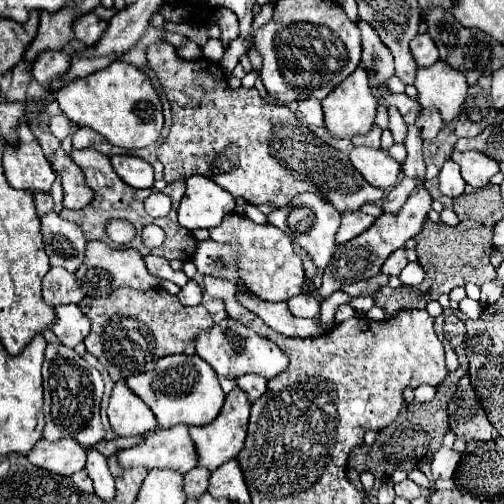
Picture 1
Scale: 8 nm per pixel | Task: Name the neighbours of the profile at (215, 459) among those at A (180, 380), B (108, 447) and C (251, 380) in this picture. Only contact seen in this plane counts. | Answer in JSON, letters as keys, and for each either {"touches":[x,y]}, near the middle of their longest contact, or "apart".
{"A":{"touches":[213,419]},"B":"apart","C":{"touches":[245,392]}}

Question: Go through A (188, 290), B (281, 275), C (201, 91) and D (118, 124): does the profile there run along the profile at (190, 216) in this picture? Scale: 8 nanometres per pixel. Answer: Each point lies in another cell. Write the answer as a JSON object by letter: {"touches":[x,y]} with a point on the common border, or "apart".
{"A":"apart","B":{"touches":[221,220]},"C":{"touches":[214,182]},"D":"apart"}

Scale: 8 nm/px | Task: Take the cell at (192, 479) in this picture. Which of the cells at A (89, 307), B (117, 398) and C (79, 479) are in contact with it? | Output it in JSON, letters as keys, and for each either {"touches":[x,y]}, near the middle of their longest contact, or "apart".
{"A":"apart","B":"apart","C":"apart"}

